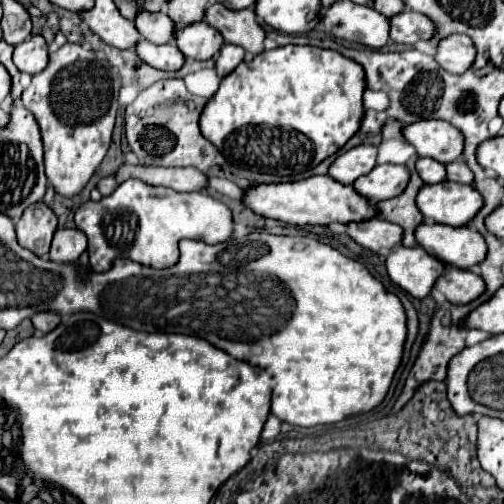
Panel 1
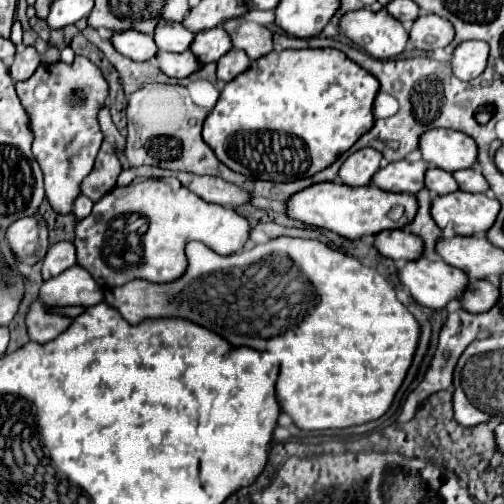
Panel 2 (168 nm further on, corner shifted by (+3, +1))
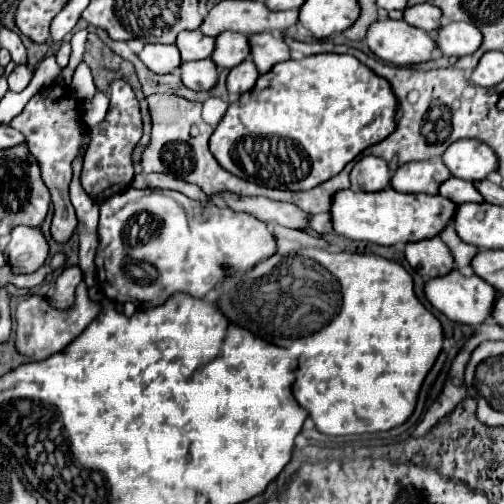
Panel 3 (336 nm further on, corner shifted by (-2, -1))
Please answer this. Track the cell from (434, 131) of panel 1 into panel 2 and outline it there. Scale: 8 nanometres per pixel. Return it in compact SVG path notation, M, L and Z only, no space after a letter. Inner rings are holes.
M444 128L424 134L420 138L420 152L426 162L446 172L472 168L478 158L478 146L468 134Z

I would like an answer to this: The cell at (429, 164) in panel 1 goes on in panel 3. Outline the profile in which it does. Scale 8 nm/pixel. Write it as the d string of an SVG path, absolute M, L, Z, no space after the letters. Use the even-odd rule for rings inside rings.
M451 176L449 180L445 180L445 184L441 184L439 194L449 198L455 204L463 204L463 202L483 202L481 194L475 190L473 184L469 184L467 180L455 178Z

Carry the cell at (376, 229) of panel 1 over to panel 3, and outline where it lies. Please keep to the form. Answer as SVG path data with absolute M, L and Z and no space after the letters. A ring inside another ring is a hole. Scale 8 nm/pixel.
M435 236L433 240L419 240L417 244L405 244L405 258L411 268L425 280L447 274L453 266L449 248Z

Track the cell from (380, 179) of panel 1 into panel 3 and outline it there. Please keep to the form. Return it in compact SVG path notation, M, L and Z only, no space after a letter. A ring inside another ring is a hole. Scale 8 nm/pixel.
M425 160L425 162L409 162L397 168L391 178L391 186L397 192L409 194L437 194L441 182L449 178L449 170L441 160Z

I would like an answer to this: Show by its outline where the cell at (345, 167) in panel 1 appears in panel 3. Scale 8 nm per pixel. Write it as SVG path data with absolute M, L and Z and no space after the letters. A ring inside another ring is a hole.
M363 156L351 170L351 188L361 192L379 192L389 184L389 168L377 156Z

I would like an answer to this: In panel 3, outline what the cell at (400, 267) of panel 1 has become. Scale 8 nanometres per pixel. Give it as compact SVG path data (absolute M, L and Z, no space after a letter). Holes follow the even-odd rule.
M459 270L447 272L445 276L437 276L423 286L425 298L431 302L433 308L443 312L449 320L461 322L461 324L481 324L493 308L495 302L495 288L489 286L479 276L463 276Z

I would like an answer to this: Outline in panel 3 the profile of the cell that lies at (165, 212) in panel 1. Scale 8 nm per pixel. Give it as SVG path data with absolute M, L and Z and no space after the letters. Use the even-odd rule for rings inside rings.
M155 188L137 200L129 200L129 190L125 190L123 194L115 194L101 202L99 210L95 268L105 296L119 304L135 302L139 308L155 308L165 304L173 294L203 298L221 280L223 264L239 274L275 254L275 238L261 220L227 206L219 208L209 200L193 202L181 198L181 202L175 202L171 194L161 188ZM137 212L149 212L149 216L161 220L161 232L157 232L149 244L129 244L129 240L125 240L129 216L137 216ZM147 268L153 270L153 278L145 276Z

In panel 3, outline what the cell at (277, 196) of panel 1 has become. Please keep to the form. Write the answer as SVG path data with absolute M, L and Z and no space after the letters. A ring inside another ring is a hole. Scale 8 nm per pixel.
M383 188L381 192L361 192L361 190L339 190L331 204L331 224L333 232L351 238L367 240L381 246L417 242L437 236L445 224L453 218L455 204L443 196L429 194L401 194L397 190Z

